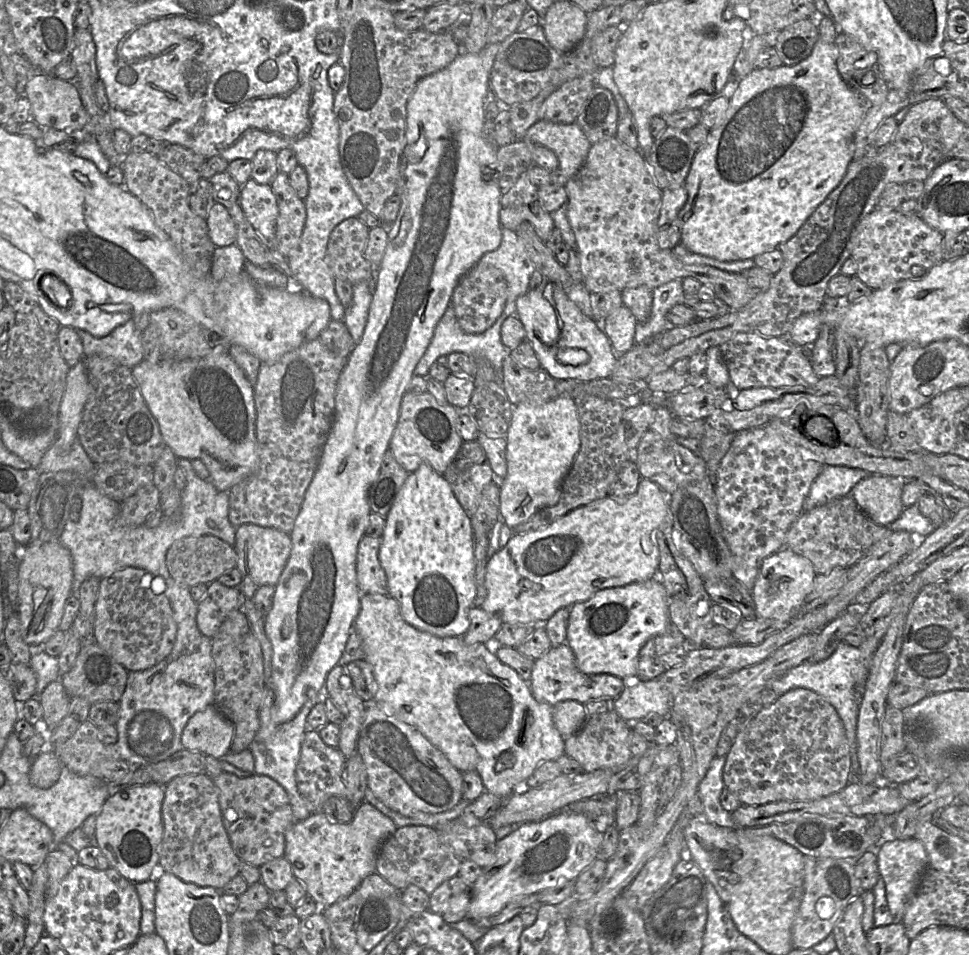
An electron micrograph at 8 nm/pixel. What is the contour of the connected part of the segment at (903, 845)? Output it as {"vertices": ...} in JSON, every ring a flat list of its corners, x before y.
{"vertices":[[909,839,883,840,876,849,877,866,885,882,889,910,894,920,901,922,907,903,918,887,928,865,928,855,921,841]]}

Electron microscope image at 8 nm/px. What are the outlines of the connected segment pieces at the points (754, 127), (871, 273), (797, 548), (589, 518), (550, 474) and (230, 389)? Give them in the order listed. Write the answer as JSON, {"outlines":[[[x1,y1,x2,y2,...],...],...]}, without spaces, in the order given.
{"outlines":[[[819,38,811,55,794,66,782,65,774,69,755,68,747,76,735,80,736,84,729,99,729,107,715,126,710,129,705,144,696,151,689,172,684,181,688,198,679,212,681,240,688,250,720,261,740,261,778,249,778,246,793,237,817,207,843,180,850,163,853,161,854,137,860,127,867,105,860,95,841,77,837,69,838,50,834,43,826,43]],[[876,208,859,227,851,256,857,264,856,277,872,290,901,280,923,277,943,260,944,235,926,224,918,215,904,215,898,209]],[[846,495,802,512,788,529,785,548,809,559,817,574,826,574,837,567,849,569,886,532,887,526,874,523,859,508,852,496]],[[643,478,640,480,636,492,626,498,617,498,607,495,604,498,572,510,540,530,513,535,503,548,489,557,485,579,487,597,481,605,481,608,490,614,498,615,503,624,527,624,533,625,536,628,542,625,546,627,547,621,557,610,572,607,579,602,585,602,602,589,622,587,633,583,643,583,653,578,656,579,659,568,659,548,656,541,656,529,666,519,668,514,669,496,667,496,665,491,658,484]],[[569,394,541,405,520,403,513,406,510,426,505,437,507,474,503,480,499,480,500,514,503,522,512,529,528,521,539,510,555,506,559,502,562,482,581,446,578,411]],[[212,352,202,358,185,359,180,361,160,360,157,363,152,363,146,359,143,359,137,365,131,368,131,372,149,410,158,423,165,444,169,446,177,458,202,460,209,472,209,481,218,491,229,492,229,490,234,485,252,476,258,470,259,456,257,452,256,440,256,409,254,400,254,388,246,378,241,368,234,362,229,352]]]}

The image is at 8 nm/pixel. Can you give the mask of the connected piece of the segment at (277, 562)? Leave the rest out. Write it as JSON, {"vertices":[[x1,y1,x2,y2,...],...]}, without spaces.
{"vertices":[[242,524,236,528,234,548,236,567,243,577,252,578,260,585,276,585,289,559,292,542,290,535,279,530,256,524]]}

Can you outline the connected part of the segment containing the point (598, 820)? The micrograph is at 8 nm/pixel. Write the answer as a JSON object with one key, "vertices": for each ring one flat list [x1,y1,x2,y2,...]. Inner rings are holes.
{"vertices":[[611,795,574,802,565,810,584,815,597,831,606,832,615,825,617,801]]}

